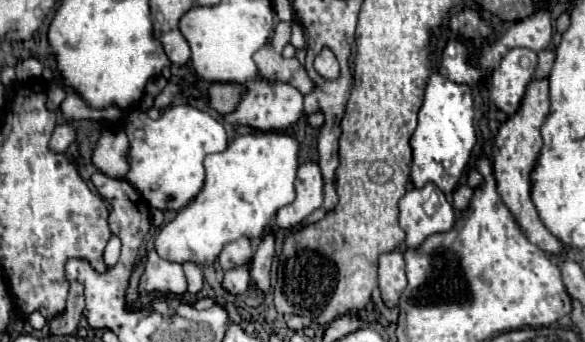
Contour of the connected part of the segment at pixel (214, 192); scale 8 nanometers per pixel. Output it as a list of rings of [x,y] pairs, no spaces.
[[[253,132],[235,138],[225,152],[205,158],[205,186],[177,216],[161,228],[155,250],[169,262],[199,262],[211,266],[223,246],[235,238],[263,238],[275,212],[295,198],[297,140],[285,132]]]

